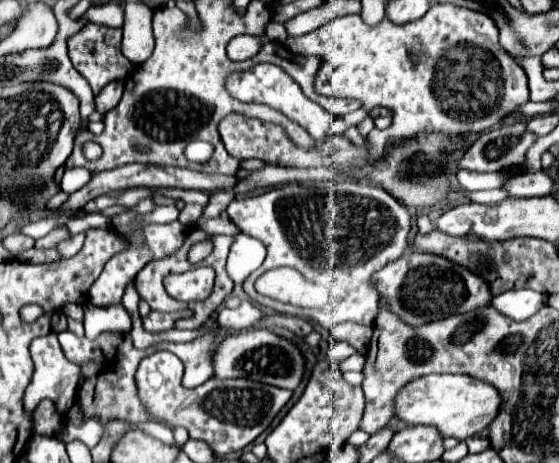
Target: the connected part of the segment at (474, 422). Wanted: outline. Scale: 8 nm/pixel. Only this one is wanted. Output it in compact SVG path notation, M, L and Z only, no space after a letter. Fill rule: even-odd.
M426 375L414 379L396 399L396 417L408 425L434 425L444 437L464 441L486 429L500 413L502 395L490 383L470 375Z

